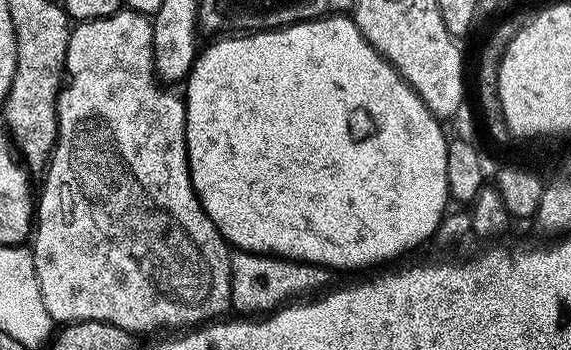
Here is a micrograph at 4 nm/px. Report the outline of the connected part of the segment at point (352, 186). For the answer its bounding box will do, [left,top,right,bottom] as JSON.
[185,16,449,271]

